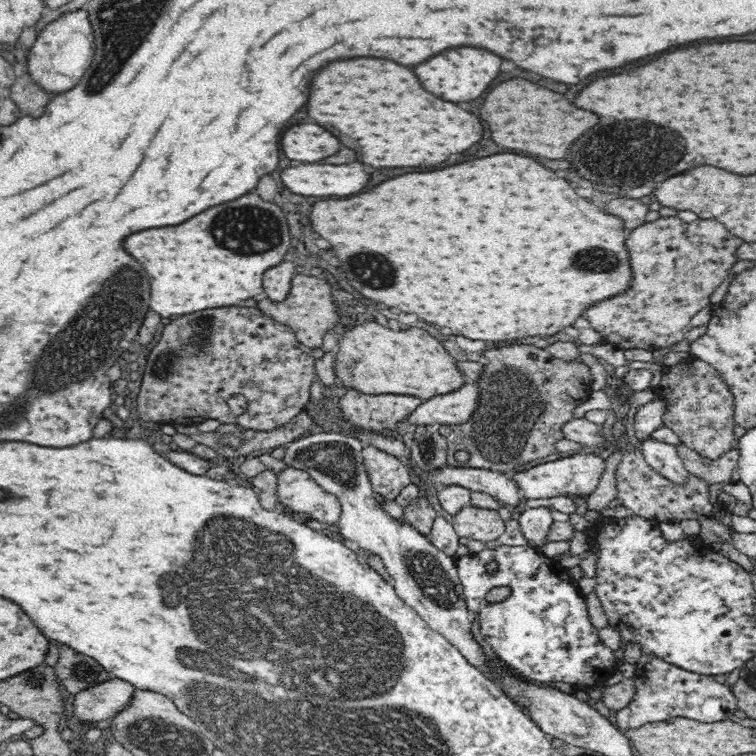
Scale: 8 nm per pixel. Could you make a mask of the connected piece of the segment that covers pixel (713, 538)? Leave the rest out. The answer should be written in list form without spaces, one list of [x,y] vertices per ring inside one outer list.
[[[631,397],[625,409],[628,414],[626,432],[634,451],[623,451],[623,457],[615,471],[619,504],[630,508],[636,516],[655,521],[658,524],[664,521],[698,520],[701,524],[698,538],[708,543],[731,542],[730,536],[735,530],[732,529],[728,518],[724,517],[719,504],[713,499],[712,487],[706,481],[690,473],[687,481],[680,485],[680,483],[670,481],[670,479],[650,467],[640,450],[640,441],[634,432],[634,417],[637,408],[637,404]]]

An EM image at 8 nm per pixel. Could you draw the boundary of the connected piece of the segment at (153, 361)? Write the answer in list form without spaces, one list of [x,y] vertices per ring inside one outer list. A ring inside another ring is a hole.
[[[228,306],[228,308],[212,308],[212,310],[200,310],[200,312],[194,312],[194,314],[186,314],[186,316],[180,316],[178,320],[170,322],[166,325],[166,328],[162,330],[162,338],[160,338],[158,344],[152,348],[152,352],[148,355],[143,379],[141,382],[140,391],[137,397],[137,415],[142,420],[155,423],[171,423],[171,424],[190,424],[191,418],[194,416],[202,416],[202,418],[196,418],[194,422],[202,422],[202,420],[208,420],[208,417],[218,420],[221,424],[240,425],[244,428],[249,428],[257,431],[269,431],[290,422],[294,416],[301,413],[308,400],[310,398],[310,386],[314,382],[315,377],[315,359],[312,355],[312,349],[304,346],[295,335],[295,332],[285,324],[275,321],[271,316],[264,314],[259,308],[244,308],[244,306]],[[234,394],[242,394],[249,403],[247,410],[241,416],[234,416],[230,412],[226,401]]]

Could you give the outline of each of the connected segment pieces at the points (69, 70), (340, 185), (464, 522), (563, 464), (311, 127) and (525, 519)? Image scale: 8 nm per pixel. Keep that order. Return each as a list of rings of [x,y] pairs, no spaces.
[[[86,8],[77,9],[75,11],[64,12],[56,20],[49,22],[44,26],[44,30],[40,32],[38,40],[30,46],[26,53],[27,58],[27,72],[47,93],[62,93],[70,88],[74,88],[80,80],[80,76],[86,72],[86,68],[92,64],[92,56],[94,56],[94,50],[86,48],[86,46],[92,46],[88,44],[88,36],[92,34],[92,28],[90,28],[90,22],[87,15]]]
[[[360,162],[340,166],[300,164],[282,174],[282,182],[302,196],[352,196],[366,188],[368,178]]]
[[[468,504],[452,515],[450,520],[456,534],[469,540],[481,540],[489,545],[498,540],[505,531],[505,521],[497,510]]]
[[[574,453],[569,457],[561,455],[558,460],[538,464],[521,472],[512,471],[510,478],[518,485],[525,499],[552,498],[566,494],[590,495],[604,472],[605,461],[599,455]]]
[[[298,124],[282,134],[282,150],[290,160],[318,162],[340,148],[342,144],[318,124]]]
[[[544,506],[525,509],[518,518],[520,529],[528,539],[528,545],[534,547],[547,542],[547,534],[553,522],[550,509]]]

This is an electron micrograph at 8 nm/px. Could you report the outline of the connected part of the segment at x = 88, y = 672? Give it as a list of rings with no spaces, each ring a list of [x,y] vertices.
[[[58,644],[58,663],[53,670],[60,683],[66,687],[72,695],[100,685],[113,678],[103,667],[92,658],[78,654],[76,650],[70,650],[64,644]]]

